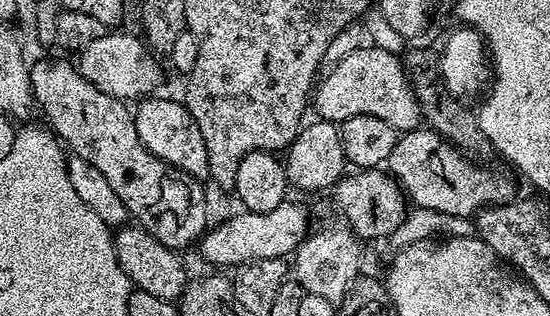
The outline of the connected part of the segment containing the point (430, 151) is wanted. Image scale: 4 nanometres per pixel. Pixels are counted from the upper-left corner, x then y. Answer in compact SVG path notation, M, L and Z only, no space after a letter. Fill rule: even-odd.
M416 128L399 134L393 152L385 163L392 178L399 183L402 193L412 198L414 205L447 212L452 216L468 217L480 208L502 204L512 197L515 186L503 174L486 170L476 164L452 142L447 142L430 128Z

